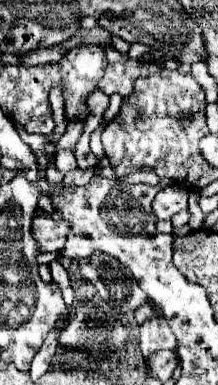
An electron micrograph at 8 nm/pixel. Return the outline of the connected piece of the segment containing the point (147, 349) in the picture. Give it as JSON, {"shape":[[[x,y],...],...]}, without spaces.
{"shape":[[[155,313],[153,319],[149,319],[147,323],[141,325],[141,343],[139,345],[141,345],[143,357],[149,359],[149,355],[153,355],[155,351],[176,349],[177,341],[173,337],[173,331],[169,329],[167,321]]]}

